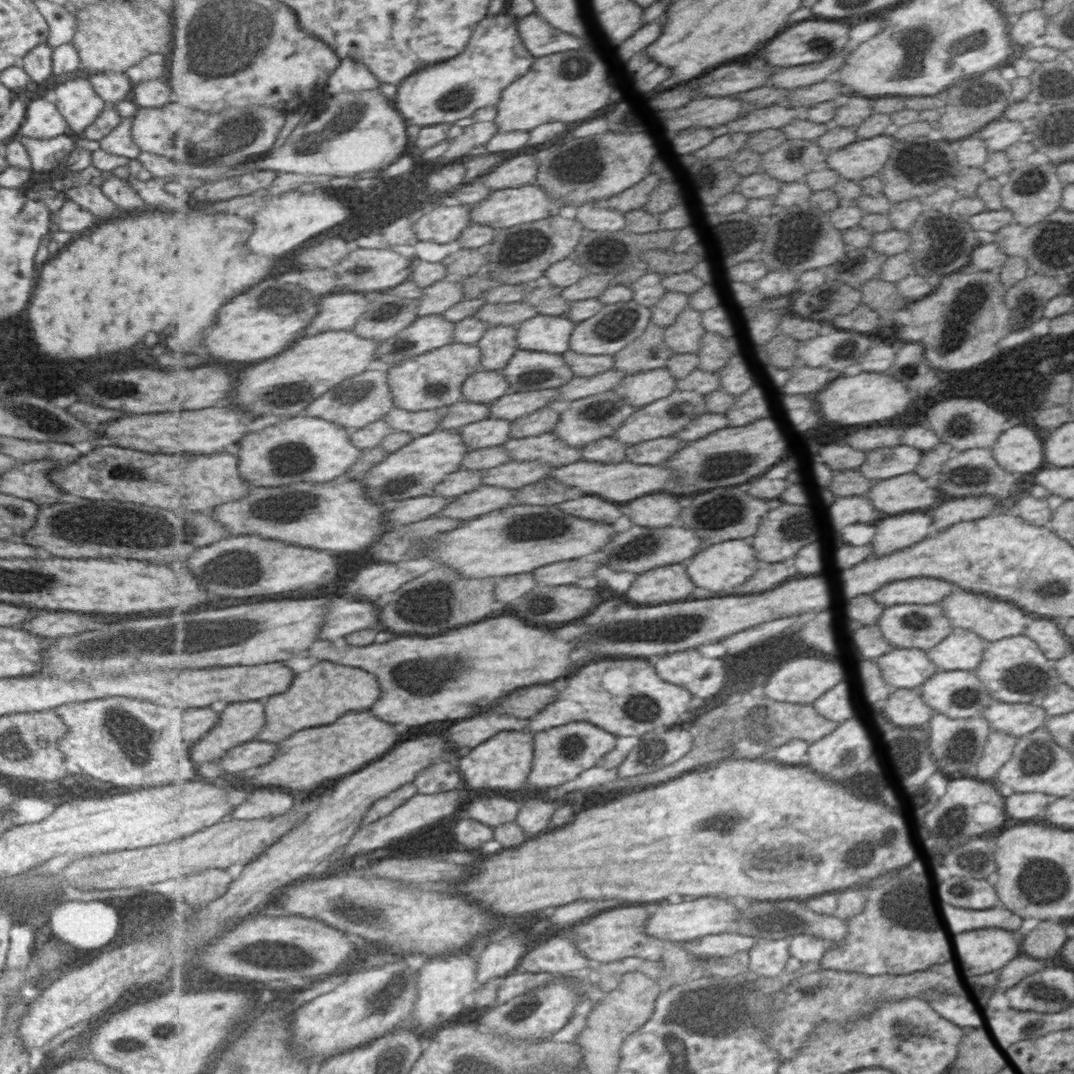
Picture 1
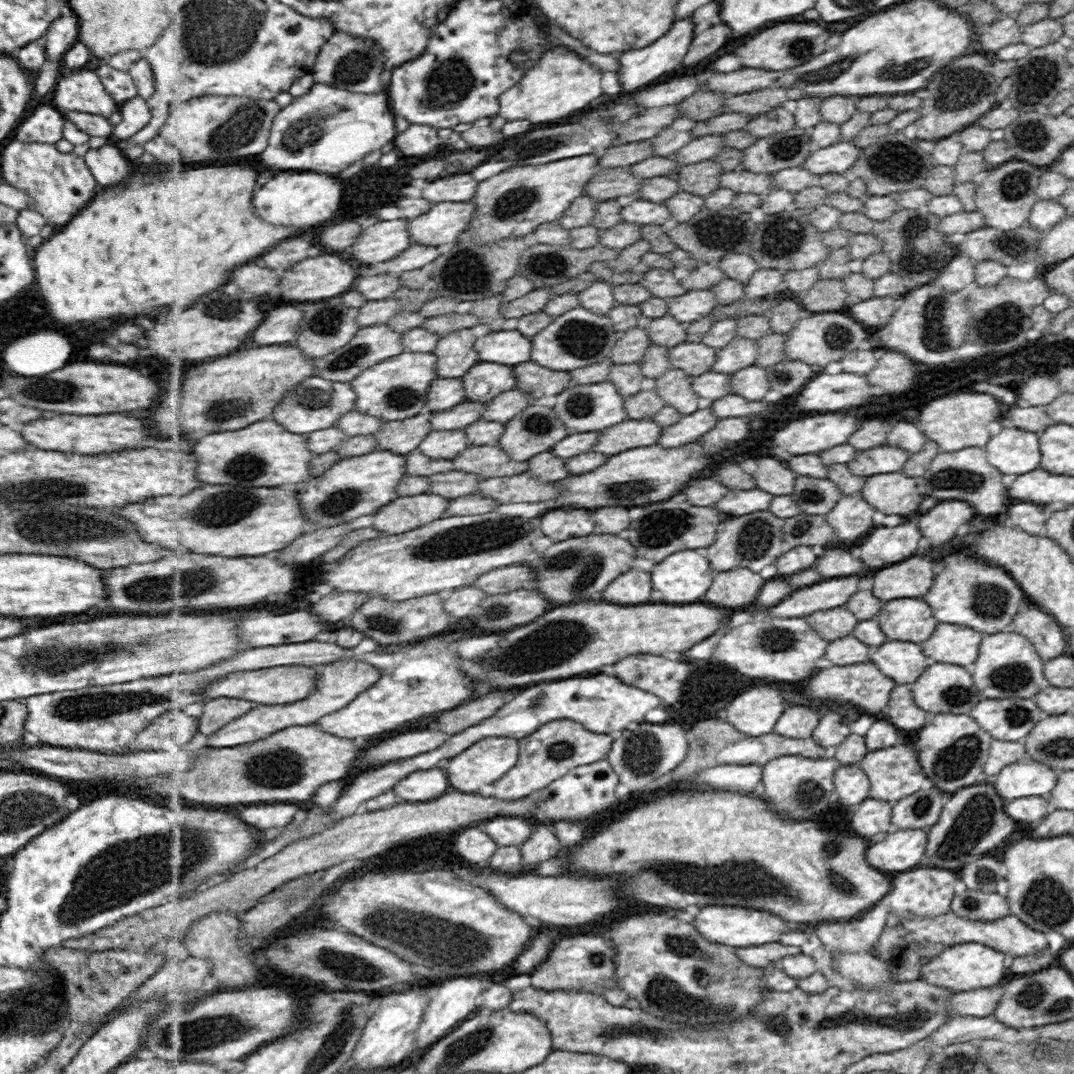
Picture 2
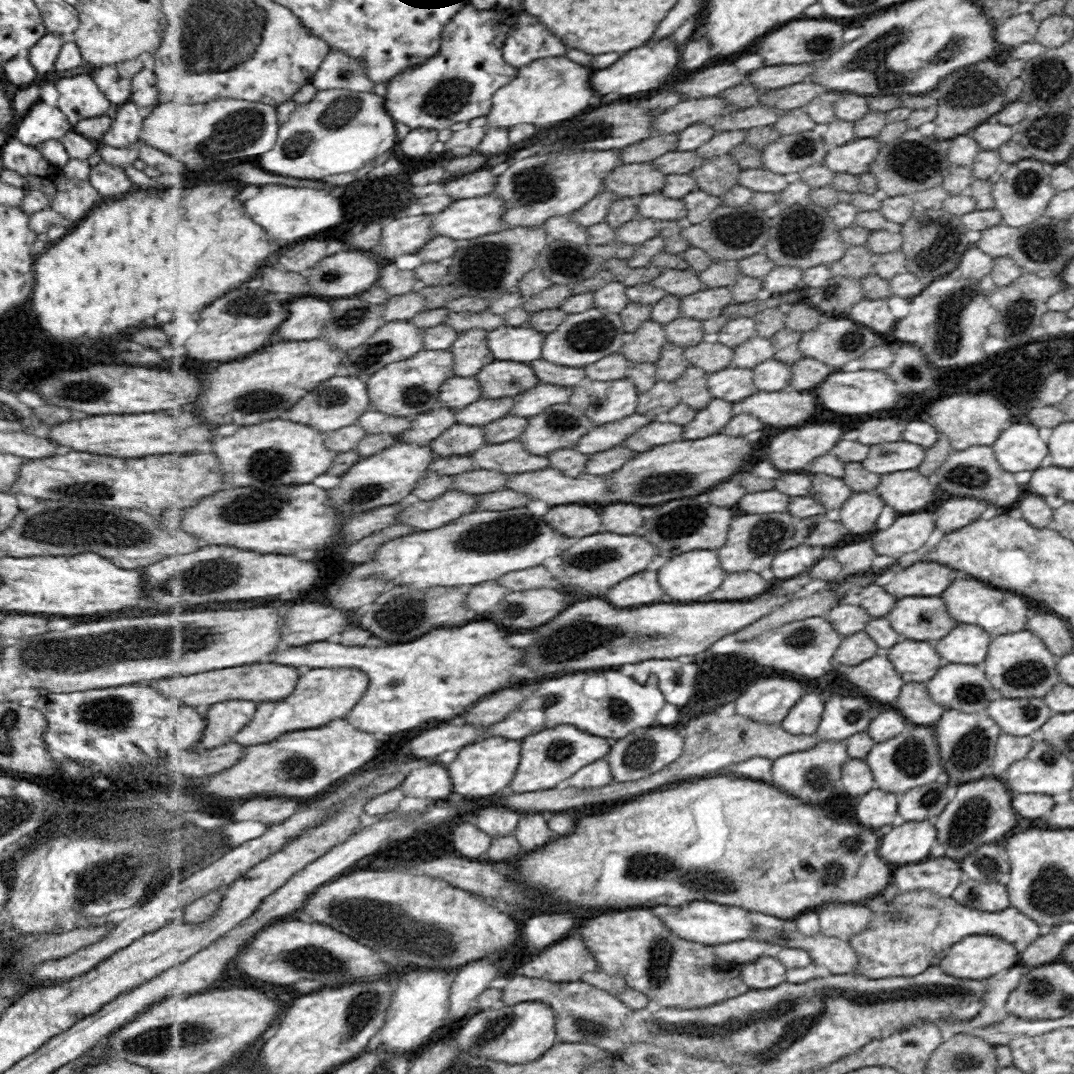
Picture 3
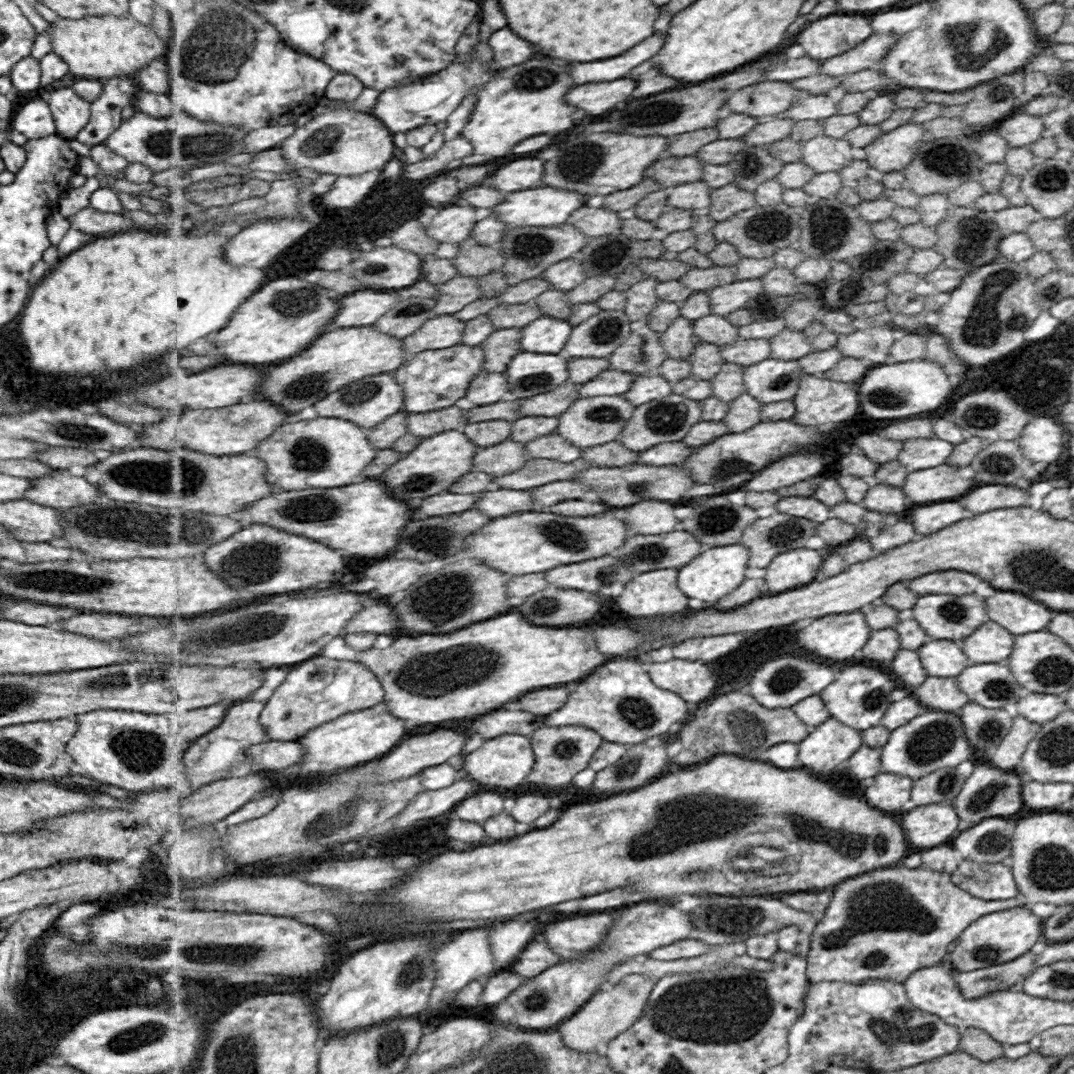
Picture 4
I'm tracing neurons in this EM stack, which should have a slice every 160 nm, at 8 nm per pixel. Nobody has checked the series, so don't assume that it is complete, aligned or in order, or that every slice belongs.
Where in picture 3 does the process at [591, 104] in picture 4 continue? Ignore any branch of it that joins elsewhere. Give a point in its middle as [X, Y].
[648, 68]

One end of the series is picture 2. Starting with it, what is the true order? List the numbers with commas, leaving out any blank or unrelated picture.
2, 3, 1, 4

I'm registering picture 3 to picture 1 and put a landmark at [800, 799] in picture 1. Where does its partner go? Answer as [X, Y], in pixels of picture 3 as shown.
[781, 806]

